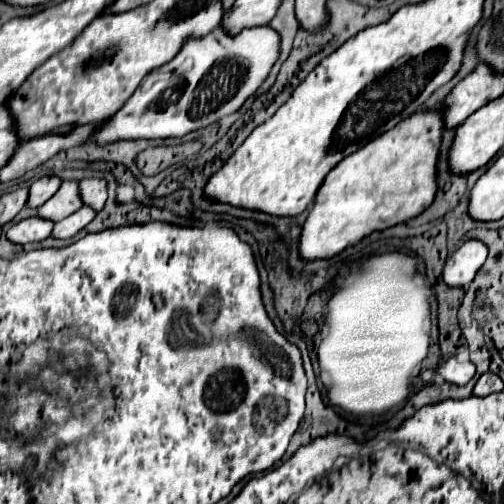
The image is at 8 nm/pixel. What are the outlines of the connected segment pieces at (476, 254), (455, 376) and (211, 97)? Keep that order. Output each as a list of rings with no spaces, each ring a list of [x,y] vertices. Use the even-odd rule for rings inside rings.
[[[480,239],[464,241],[444,267],[444,281],[450,287],[466,287],[472,283],[476,271],[484,265],[488,247]]]
[[[448,357],[442,365],[438,365],[438,375],[454,385],[466,385],[474,377],[474,371],[474,363],[458,361],[456,357]]]
[[[218,25],[204,37],[190,37],[178,55],[156,71],[156,81],[146,91],[138,87],[126,105],[94,135],[94,139],[96,143],[106,145],[118,139],[184,137],[190,131],[208,127],[236,113],[244,101],[256,93],[278,61],[278,55],[280,35],[268,25],[242,29],[238,35],[230,35],[222,25]]]

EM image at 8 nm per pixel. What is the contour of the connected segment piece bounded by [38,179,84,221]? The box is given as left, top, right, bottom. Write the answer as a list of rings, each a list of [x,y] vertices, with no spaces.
[[[76,179],[64,181],[60,185],[60,189],[56,191],[56,195],[38,209],[38,215],[48,217],[52,221],[60,221],[62,217],[68,217],[68,213],[78,211],[84,205],[82,203],[82,197],[80,197],[78,183],[80,181],[76,181]]]

